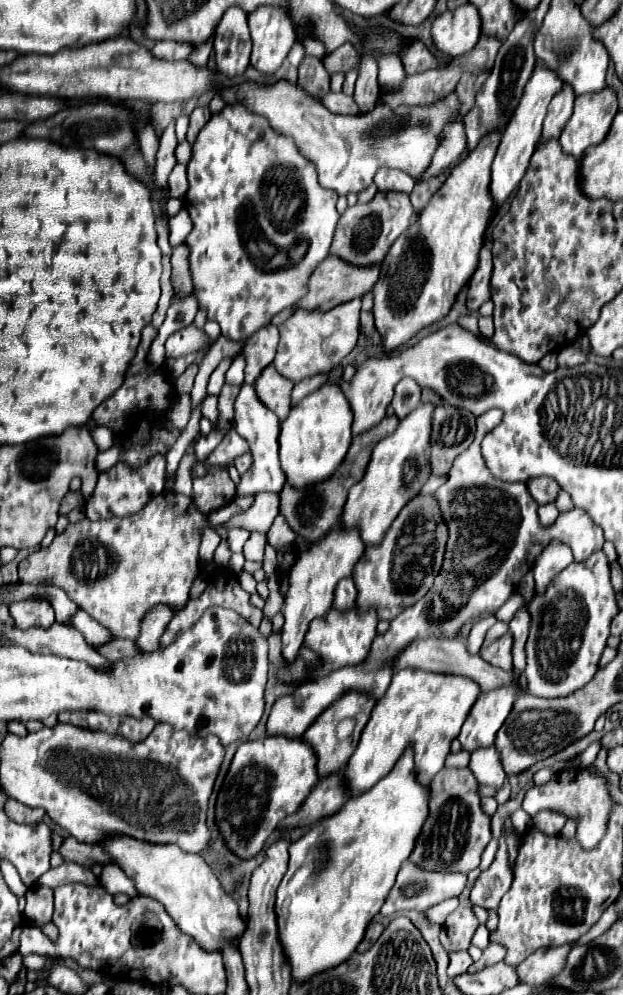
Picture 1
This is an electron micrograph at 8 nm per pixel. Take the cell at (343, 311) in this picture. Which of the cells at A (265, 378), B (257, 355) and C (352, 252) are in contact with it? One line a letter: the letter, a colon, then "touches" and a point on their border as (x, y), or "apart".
A: touches (282, 374)
B: touches (277, 343)
C: apart

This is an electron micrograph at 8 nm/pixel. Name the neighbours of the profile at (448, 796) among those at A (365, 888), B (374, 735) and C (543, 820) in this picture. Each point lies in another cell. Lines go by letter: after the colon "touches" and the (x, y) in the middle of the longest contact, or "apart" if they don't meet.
A: touches (421, 826)
B: touches (434, 776)
C: apart

